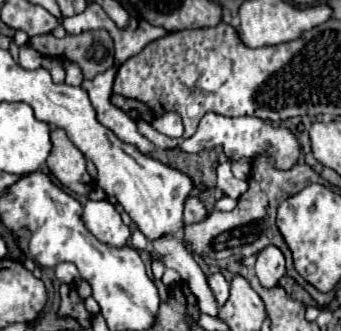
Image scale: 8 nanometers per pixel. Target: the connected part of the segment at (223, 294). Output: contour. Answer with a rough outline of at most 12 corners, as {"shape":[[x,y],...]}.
{"shape":[[222,273],[206,277],[218,305],[224,305],[230,293]]}

